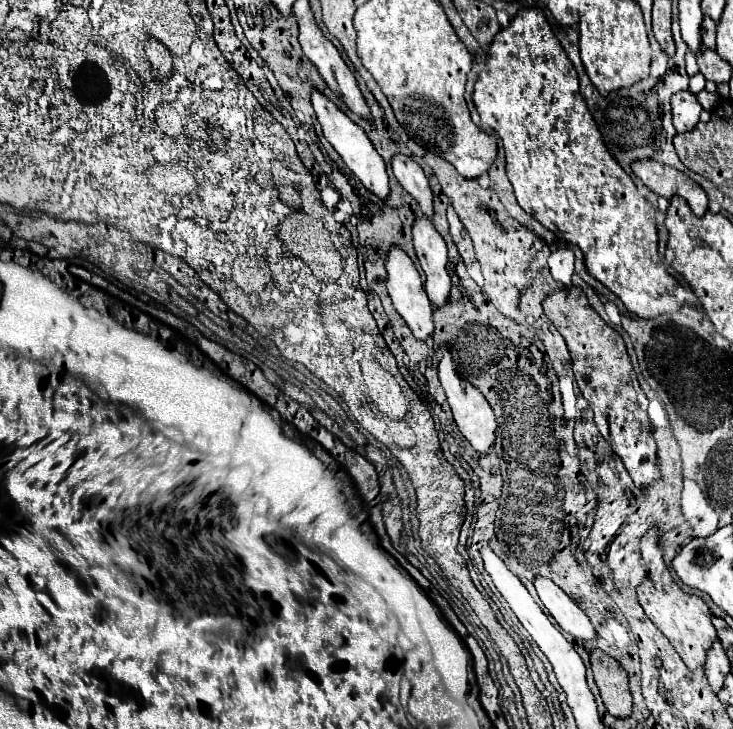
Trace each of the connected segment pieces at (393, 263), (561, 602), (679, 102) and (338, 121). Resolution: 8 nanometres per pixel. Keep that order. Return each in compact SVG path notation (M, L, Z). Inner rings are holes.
M391 247L389 249L389 255L387 255L387 273L389 273L389 277L387 277L387 291L389 291L389 297L393 301L395 311L403 317L403 321L407 323L407 327L411 329L415 339L429 341L433 331L435 331L435 325L433 325L433 307L431 307L431 303L427 299L427 293L423 289L421 275L417 273L413 261L399 247Z
M535 577L535 589L537 589L537 595L541 597L543 605L551 613L551 617L557 621L557 625L563 631L571 633L577 641L583 641L583 643L591 641L597 635L591 621L589 621L589 617L551 579Z
M691 91L675 93L671 97L671 107L673 107L673 125L675 125L677 133L691 131L699 123L701 105Z
M313 91L311 95L313 101L313 109L315 115L323 127L323 135L325 139L333 145L333 149L341 155L341 159L345 161L345 165L351 169L351 173L363 183L363 187L367 191L371 191L373 195L377 195L381 201L385 201L389 197L389 179L387 179L387 171L385 171L385 163L381 159L381 155L375 151L375 147L371 145L369 137L365 135L365 131L355 125L341 109L337 109L325 95L321 95L319 91Z

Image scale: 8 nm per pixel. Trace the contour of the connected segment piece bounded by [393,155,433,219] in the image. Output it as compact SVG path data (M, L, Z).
M395 155L393 159L393 173L399 181L399 185L411 193L411 197L415 197L421 213L425 217L433 217L433 193L429 187L429 181L423 173L423 169L405 155Z

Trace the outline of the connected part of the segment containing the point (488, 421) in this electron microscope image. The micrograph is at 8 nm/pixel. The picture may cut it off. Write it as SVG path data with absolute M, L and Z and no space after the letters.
M447 347L441 349L443 351L443 359L439 363L439 379L441 379L441 385L447 393L447 401L451 405L451 411L453 411L453 419L461 431L461 435L473 445L473 449L481 455L487 455L489 449L493 447L495 443L495 431L497 431L497 421L495 421L495 413L493 409L489 407L487 399L471 385L467 383L459 373L457 373L457 365L453 363L451 355L447 353Z

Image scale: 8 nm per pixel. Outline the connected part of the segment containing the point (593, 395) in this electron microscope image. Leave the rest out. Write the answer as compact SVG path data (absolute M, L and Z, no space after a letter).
M565 287L561 291L555 291L555 293L547 295L543 299L543 311L553 321L553 325L563 335L563 339L565 339L565 343L569 347L571 369L573 369L575 381L577 381L583 397L587 399L589 407L595 413L595 425L599 427L599 433L609 443L613 453L617 457L621 457L627 473L631 475L631 479L635 483L635 487L645 491L653 481L661 479L661 471L659 471L659 465L657 465L657 443L653 439L653 423L647 417L649 399L645 397L645 393L643 393L643 389L641 389L641 385L639 385L639 381L635 377L635 371L633 371L633 365L631 365L631 359L627 355L627 349L625 349L625 343L623 343L621 335L615 329L611 329L591 309L585 293L579 287Z

